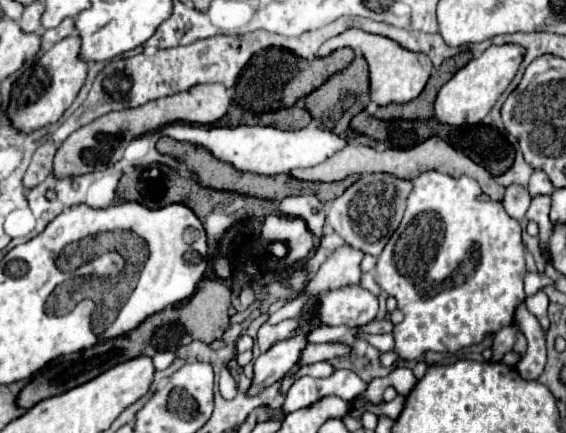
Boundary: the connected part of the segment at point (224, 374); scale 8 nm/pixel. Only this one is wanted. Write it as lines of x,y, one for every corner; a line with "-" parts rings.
222,369
220,371
220,381
218,381
218,385
220,385
220,395
224,397
224,399
234,399
236,397
236,383
234,383
234,379
232,379
232,375
230,375
230,371
226,369

